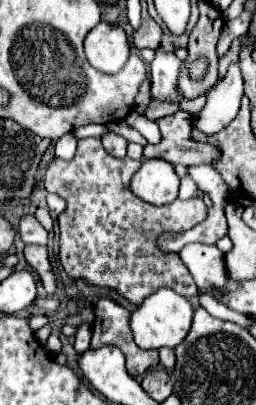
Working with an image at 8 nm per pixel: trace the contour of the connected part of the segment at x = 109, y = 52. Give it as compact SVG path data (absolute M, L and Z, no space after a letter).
M102 21L86 35L84 51L90 65L94 65L102 73L112 75L118 73L128 61L130 45L122 27Z

